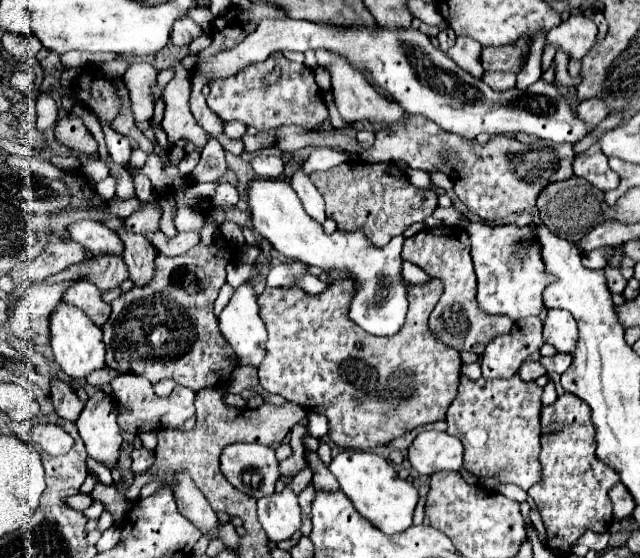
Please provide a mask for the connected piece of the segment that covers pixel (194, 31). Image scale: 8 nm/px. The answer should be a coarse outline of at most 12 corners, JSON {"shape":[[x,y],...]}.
{"shape":[[180,18],[172,26],[172,44],[188,46],[202,34],[192,18]]}

